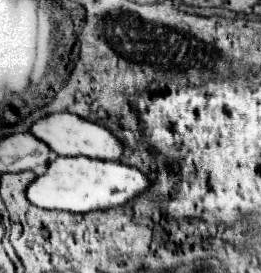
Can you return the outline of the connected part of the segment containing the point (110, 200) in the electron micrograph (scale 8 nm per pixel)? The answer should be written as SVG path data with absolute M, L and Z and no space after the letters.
M56 156L48 164L48 172L38 176L26 190L28 200L34 206L46 210L66 210L66 212L94 212L94 210L110 210L128 204L130 200L146 194L150 190L150 178L134 166L110 160L94 160L86 156L64 158Z

